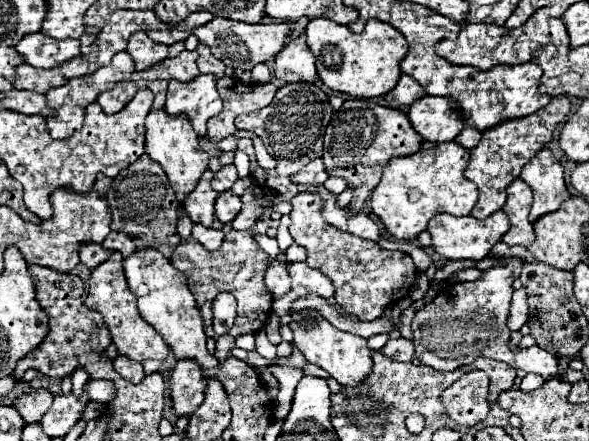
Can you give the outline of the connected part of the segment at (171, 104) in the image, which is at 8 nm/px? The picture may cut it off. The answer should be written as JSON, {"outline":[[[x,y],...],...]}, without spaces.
{"outline":[[[199,74],[189,82],[169,80],[169,92],[165,102],[165,112],[187,114],[195,132],[205,136],[207,120],[221,112],[223,102],[215,86],[217,78],[213,74]]]}

